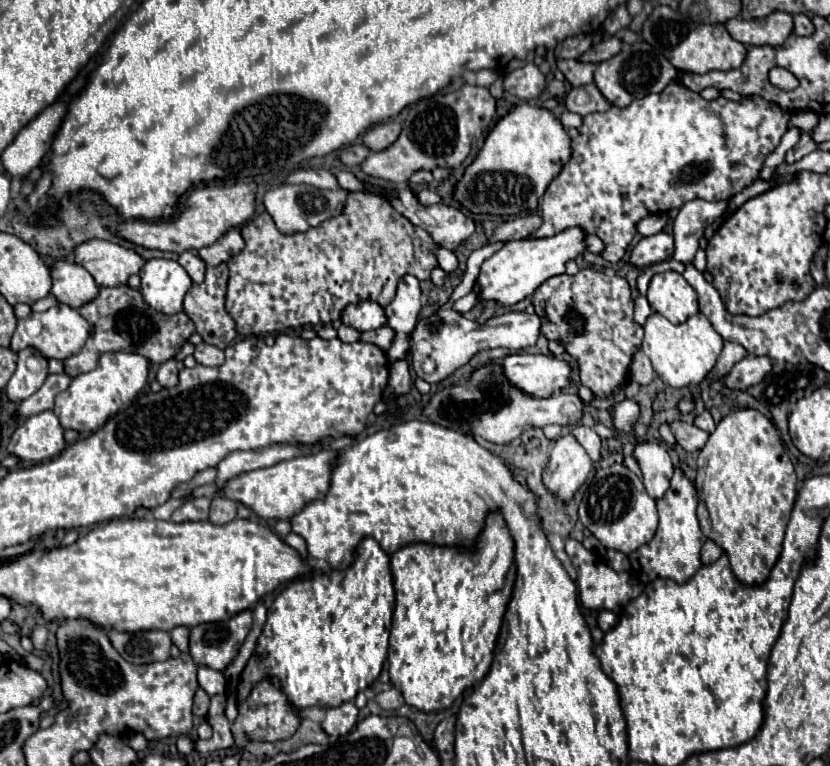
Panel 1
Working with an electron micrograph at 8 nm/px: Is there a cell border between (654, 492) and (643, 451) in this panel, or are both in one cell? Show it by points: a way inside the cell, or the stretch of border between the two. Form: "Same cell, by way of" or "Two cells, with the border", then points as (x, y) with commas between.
Same cell, by way of (648, 473)

